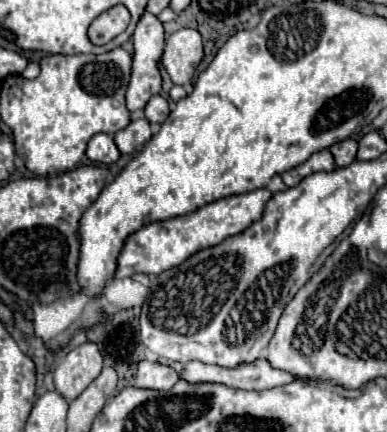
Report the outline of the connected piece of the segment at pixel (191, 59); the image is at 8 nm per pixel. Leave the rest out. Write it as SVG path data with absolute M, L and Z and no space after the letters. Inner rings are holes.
M182 28L166 38L164 68L174 84L188 86L202 60L202 36L198 30Z

